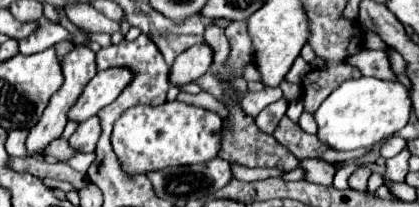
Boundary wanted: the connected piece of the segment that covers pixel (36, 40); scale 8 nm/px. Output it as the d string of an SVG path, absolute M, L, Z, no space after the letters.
M39 19L39 29L25 37L25 39L19 39L19 53L21 55L33 55L33 53L39 53L39 51L45 51L49 47L53 47L55 43L61 43L61 41L69 41L73 45L77 45L75 37L61 25L57 23L51 23L49 19Z

